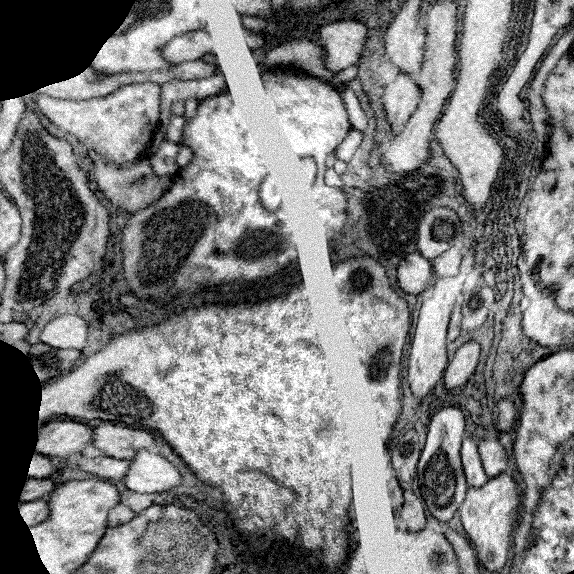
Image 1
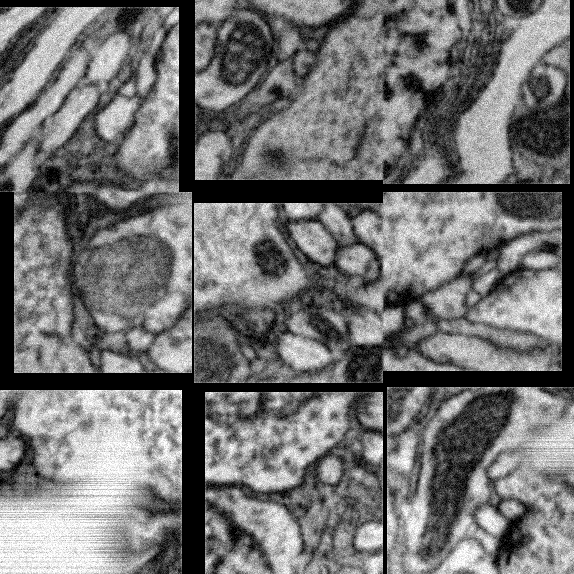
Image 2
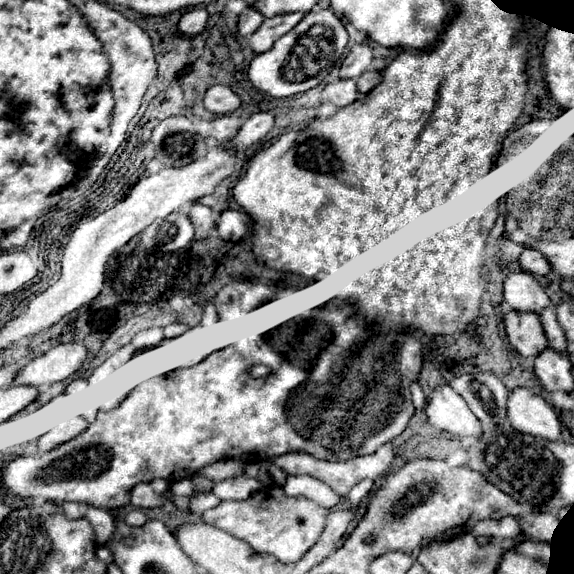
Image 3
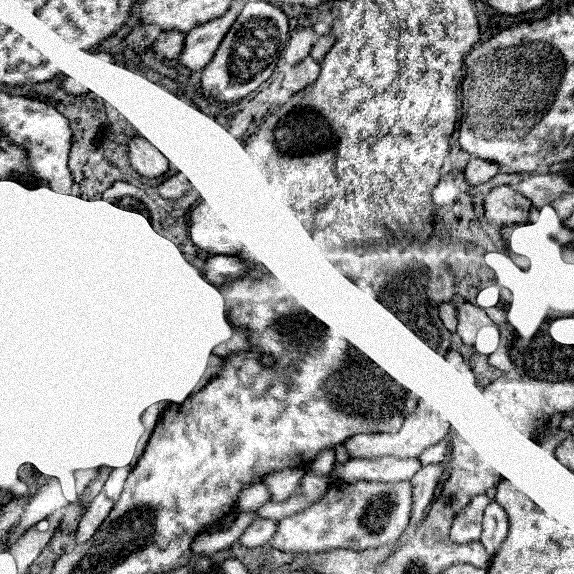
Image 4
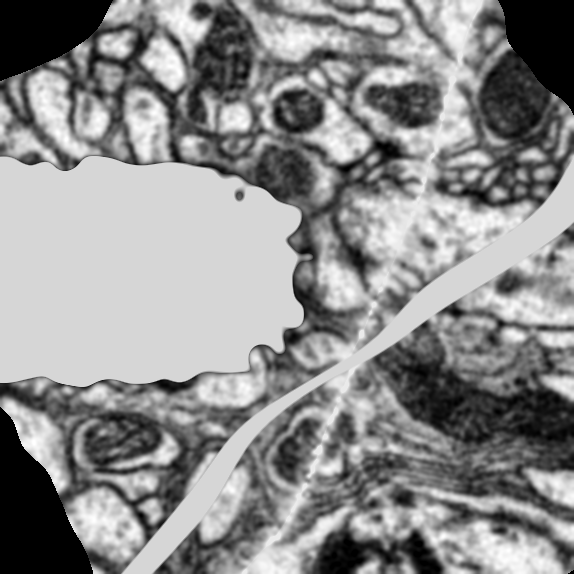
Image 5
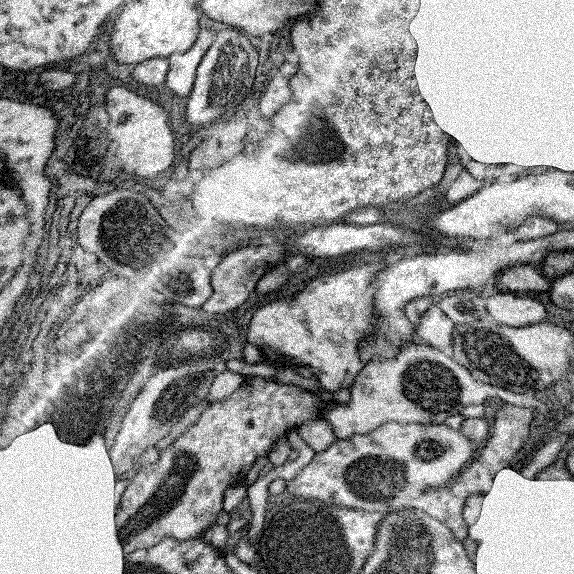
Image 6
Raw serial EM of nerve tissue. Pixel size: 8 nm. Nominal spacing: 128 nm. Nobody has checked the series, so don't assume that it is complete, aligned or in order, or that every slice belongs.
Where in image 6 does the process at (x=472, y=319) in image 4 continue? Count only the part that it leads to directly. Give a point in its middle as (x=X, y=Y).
(x=436, y=329)

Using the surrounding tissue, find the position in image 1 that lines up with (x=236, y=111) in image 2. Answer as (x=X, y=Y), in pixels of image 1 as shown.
(x=421, y=418)

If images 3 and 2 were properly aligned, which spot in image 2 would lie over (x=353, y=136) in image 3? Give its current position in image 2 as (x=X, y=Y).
(x=310, y=119)

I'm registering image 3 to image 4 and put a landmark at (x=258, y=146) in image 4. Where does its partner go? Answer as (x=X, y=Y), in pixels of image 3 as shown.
(x=279, y=145)

